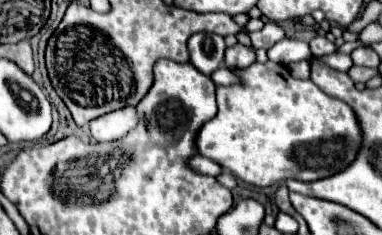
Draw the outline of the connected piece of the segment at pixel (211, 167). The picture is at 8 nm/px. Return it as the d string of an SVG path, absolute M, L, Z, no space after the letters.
M194 154L194 156L188 160L188 166L190 166L192 170L196 170L196 172L200 172L200 174L208 174L208 176L218 176L218 174L222 172L222 168L220 168L216 162L212 162L212 160L208 160L208 158L200 156L200 154Z

